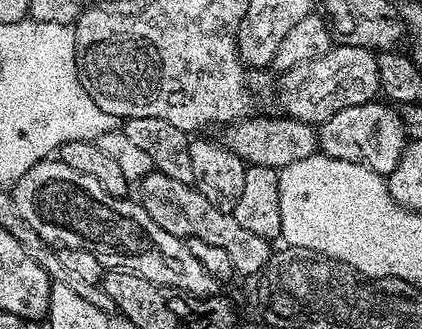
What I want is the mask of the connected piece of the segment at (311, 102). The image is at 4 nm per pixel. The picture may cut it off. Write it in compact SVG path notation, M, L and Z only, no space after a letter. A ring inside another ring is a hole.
M332 45L325 56L317 56L297 68L282 71L278 79L281 110L288 118L322 124L328 122L341 108L376 101L379 88L379 60L374 50L356 46Z

